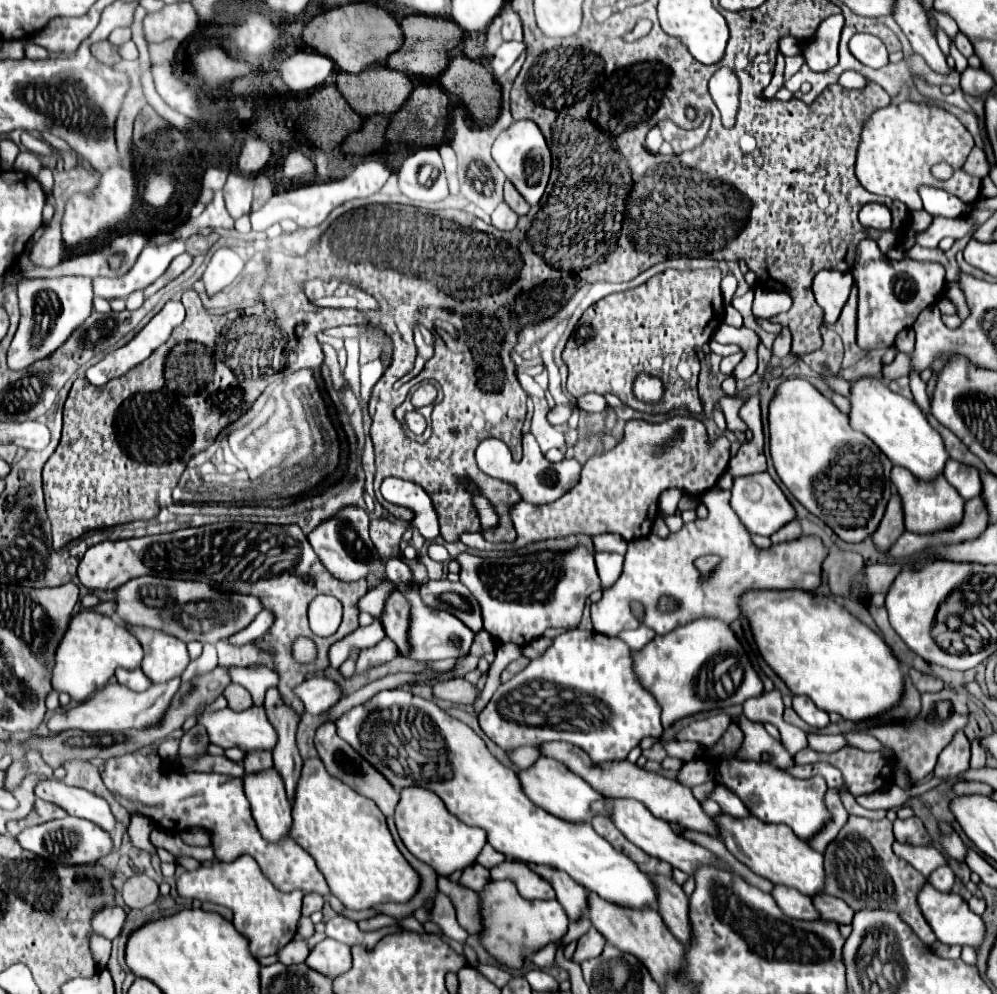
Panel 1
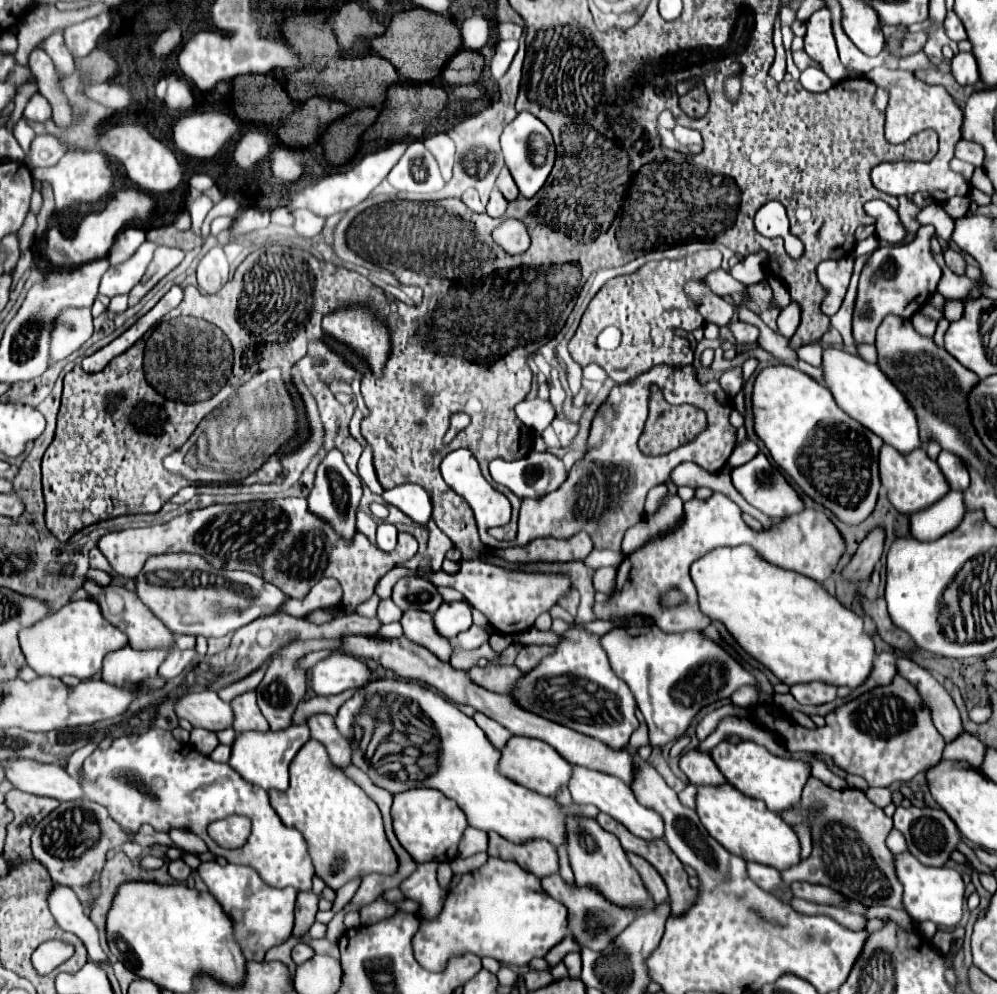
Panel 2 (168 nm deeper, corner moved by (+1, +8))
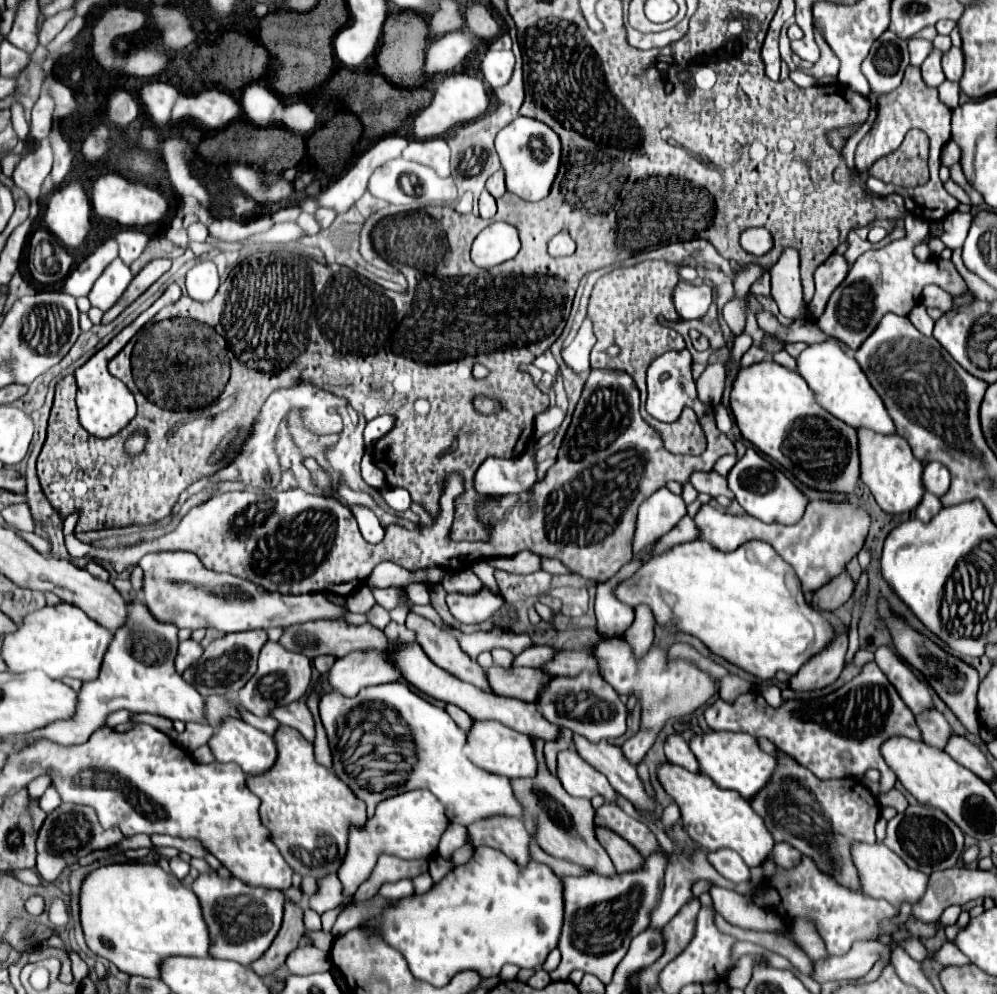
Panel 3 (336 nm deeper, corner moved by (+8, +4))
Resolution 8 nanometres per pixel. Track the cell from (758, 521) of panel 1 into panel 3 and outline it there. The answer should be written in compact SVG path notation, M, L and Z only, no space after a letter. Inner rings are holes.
M748 448L746 454L736 462L736 466L728 474L728 488L734 492L738 504L754 518L762 522L778 522L778 524L794 524L802 518L806 508L806 498L802 492L776 468L770 466L754 448Z

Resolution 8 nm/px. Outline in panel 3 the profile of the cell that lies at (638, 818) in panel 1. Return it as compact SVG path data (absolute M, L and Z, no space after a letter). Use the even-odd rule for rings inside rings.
M564 750L558 754L558 780L574 798L590 800L594 796L604 796L608 804L618 802L618 794L610 782L588 762L584 762L576 750Z

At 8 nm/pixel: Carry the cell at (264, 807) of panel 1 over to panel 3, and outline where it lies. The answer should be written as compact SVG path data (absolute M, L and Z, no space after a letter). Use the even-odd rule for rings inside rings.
M234 718L224 720L222 726L216 728L208 746L212 748L216 762L224 762L224 764L234 762L248 776L260 776L260 774L268 772L276 764L276 758L278 758L278 746L276 746L272 734L266 734L266 732L262 732L242 720L234 720Z

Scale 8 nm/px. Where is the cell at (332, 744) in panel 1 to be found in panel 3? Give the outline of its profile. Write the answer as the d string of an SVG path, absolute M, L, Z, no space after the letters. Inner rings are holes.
M304 700L292 702L290 706L282 706L282 710L276 710L272 714L272 718L280 720L282 724L286 724L290 728L296 728L308 742L314 742L316 722L314 722L314 716L312 716L312 712Z

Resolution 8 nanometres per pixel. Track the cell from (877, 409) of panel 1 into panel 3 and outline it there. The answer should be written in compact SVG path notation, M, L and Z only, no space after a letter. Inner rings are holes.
M822 342L808 346L798 358L798 374L808 382L808 386L816 392L818 404L828 410L838 420L846 422L852 428L868 428L878 434L896 434L896 426L878 396L878 392L870 386L866 374L858 366L856 358L844 354L836 342Z

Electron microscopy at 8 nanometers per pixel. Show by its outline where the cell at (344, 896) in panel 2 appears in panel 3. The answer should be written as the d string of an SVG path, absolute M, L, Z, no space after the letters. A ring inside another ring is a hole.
M414 790L406 794L398 794L394 798L388 798L378 804L374 818L368 820L366 832L360 832L358 828L350 828L350 840L348 840L348 852L346 858L338 870L338 878L342 882L342 894L354 896L358 886L368 880L376 865L378 856L390 854L404 860L418 860L418 858L432 858L438 850L438 842L442 834L448 828L448 818L444 814L444 806L434 794L428 790Z

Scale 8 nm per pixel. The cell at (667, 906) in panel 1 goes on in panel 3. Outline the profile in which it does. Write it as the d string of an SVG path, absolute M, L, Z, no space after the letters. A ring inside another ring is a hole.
M598 828L598 842L604 846L608 856L612 858L618 874L636 872L644 866L640 852L634 846L630 846L624 838L620 838L618 834L614 834L606 828Z

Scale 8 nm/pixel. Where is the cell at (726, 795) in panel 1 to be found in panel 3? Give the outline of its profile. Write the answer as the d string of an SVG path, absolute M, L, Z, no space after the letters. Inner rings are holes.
M674 734L674 736L668 736L668 738L666 738L664 752L666 752L666 758L668 758L670 764L682 766L682 768L686 768L686 770L690 770L690 772L694 772L694 774L700 772L696 756L692 754L688 742L686 742L680 734Z

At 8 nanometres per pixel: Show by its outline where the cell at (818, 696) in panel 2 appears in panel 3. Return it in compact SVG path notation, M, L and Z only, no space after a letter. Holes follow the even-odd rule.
M840 634L836 642L832 642L830 650L820 654L818 658L812 658L794 678L790 678L790 688L794 692L808 692L808 690L820 690L830 684L834 684L844 668L844 656L848 648L848 636Z

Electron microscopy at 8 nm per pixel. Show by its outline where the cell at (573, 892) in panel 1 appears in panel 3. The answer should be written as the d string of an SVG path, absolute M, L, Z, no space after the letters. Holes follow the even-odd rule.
M490 818L490 822L474 822L468 826L472 846L488 846L504 852L518 866L526 866L530 858L530 832L522 820L516 818Z

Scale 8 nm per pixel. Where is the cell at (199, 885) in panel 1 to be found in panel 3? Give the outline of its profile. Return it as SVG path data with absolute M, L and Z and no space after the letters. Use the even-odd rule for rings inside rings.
M204 872L192 884L194 894L202 904L206 924L210 926L210 952L212 958L224 958L250 966L256 962L276 938L282 926L284 894L280 890L252 888L238 878L222 878L218 872ZM230 926L230 928L228 928Z

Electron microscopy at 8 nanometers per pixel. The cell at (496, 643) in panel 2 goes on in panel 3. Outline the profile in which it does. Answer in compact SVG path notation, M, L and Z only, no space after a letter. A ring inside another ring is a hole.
M496 648L492 650L492 657L494 664L500 664L500 666L504 666L504 668L510 668L514 654L512 654L510 650L504 650L504 648Z

